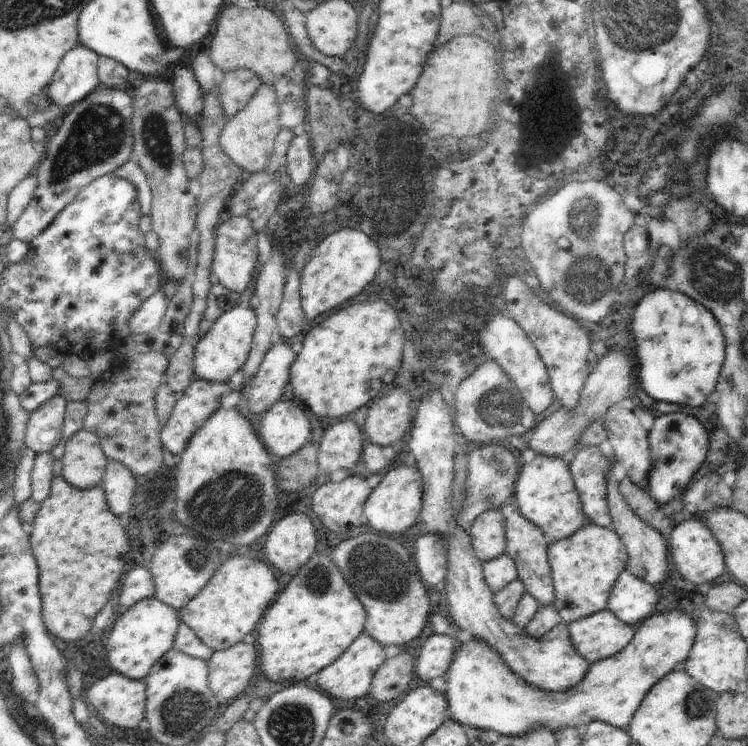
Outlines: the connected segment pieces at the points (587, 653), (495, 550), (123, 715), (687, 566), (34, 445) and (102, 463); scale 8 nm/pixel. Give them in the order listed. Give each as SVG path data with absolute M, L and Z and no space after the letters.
M608 609L567 625L572 645L591 666L624 650L632 641L638 626L622 622Z
M488 509L475 518L468 530L474 552L484 563L505 552L505 517L505 510Z
M113 671L99 680L84 696L92 703L99 718L111 726L136 728L145 718L147 682L131 679Z
M692 518L676 524L668 544L677 570L686 580L694 584L706 584L724 574L725 556L721 544L714 538L704 520Z
M56 395L32 412L25 430L25 446L37 453L51 452L60 442L67 400Z
M83 428L68 441L61 459L63 460L61 475L66 479L66 482L86 490L101 484L107 464L110 461L109 458L106 458L100 439L96 434L85 431Z

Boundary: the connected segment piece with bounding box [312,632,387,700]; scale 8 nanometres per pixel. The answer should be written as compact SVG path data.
M363 632L356 638L355 642L342 654L338 656L332 664L320 670L318 679L313 689L328 697L344 698L344 700L356 700L370 691L371 681L376 674L376 670L382 666L382 662L387 660L383 647L376 642L369 634Z

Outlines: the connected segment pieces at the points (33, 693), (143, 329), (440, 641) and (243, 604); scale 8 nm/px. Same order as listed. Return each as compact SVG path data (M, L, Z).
M21 642L12 645L7 659L12 669L16 697L20 696L27 702L36 701L40 690L40 681L25 646Z
M158 289L134 313L129 322L128 330L134 335L141 335L157 329L164 318L169 299L164 289Z
M451 635L430 636L421 648L420 657L417 659L415 672L424 682L430 683L434 678L447 674L458 641Z
M226 552L221 554L222 564L216 570L216 574L206 583L206 586L184 606L178 610L179 619L185 622L194 634L213 651L225 651L237 642L242 641L246 634L250 634L256 628L256 624L260 624L258 620L264 617L266 611L278 599L278 582L276 582L276 572L263 558L254 558L254 556L236 556L230 558Z

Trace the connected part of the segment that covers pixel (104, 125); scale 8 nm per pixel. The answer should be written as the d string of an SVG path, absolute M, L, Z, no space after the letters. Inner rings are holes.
M100 87L74 105L55 135L48 138L44 158L34 172L38 181L34 198L11 229L14 239L31 243L85 186L130 160L134 148L134 102L123 90Z

